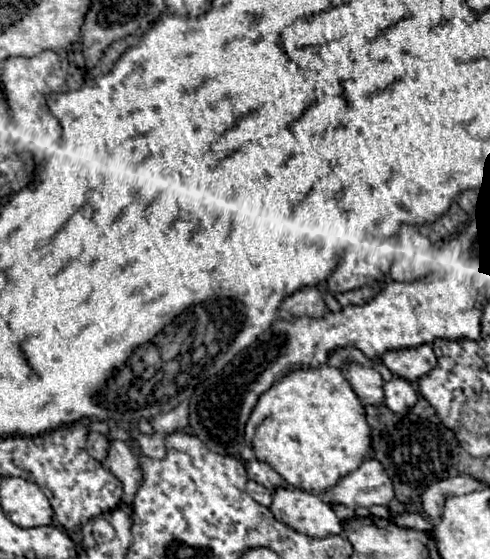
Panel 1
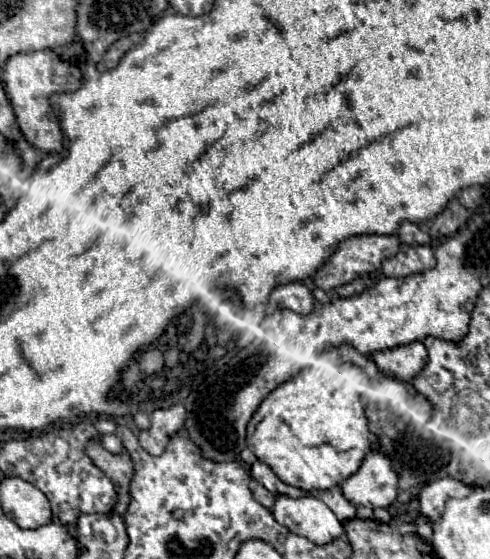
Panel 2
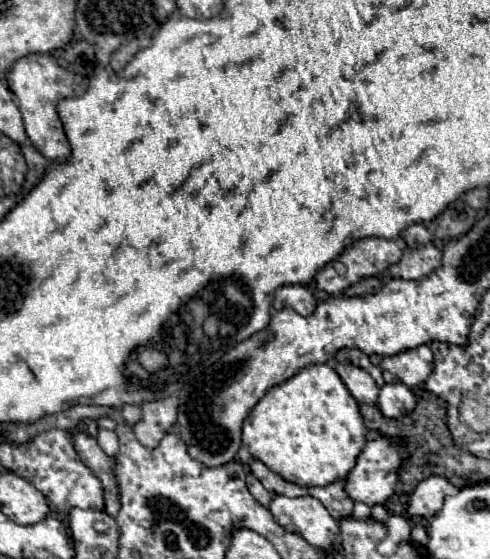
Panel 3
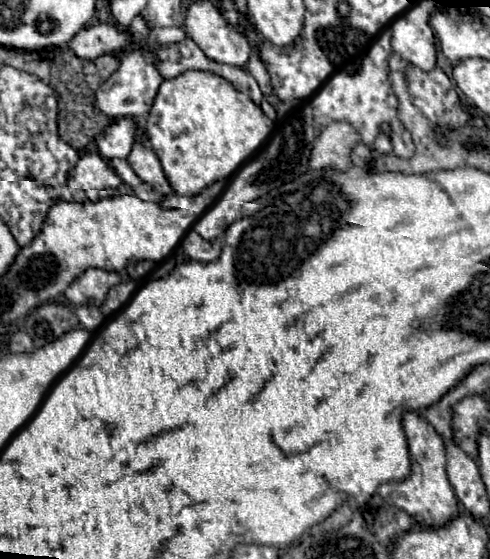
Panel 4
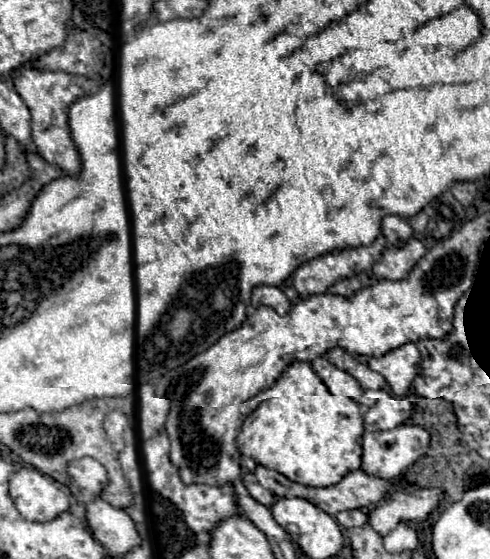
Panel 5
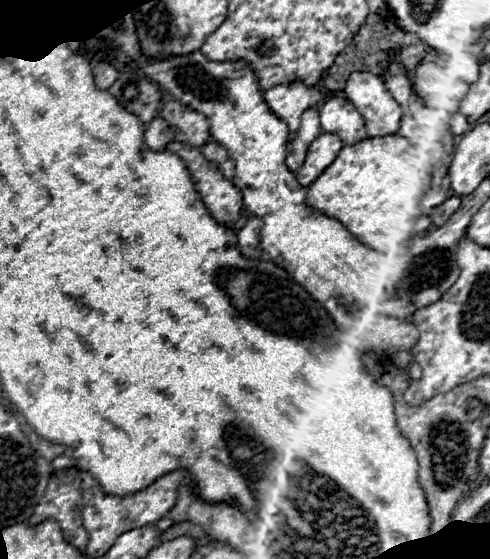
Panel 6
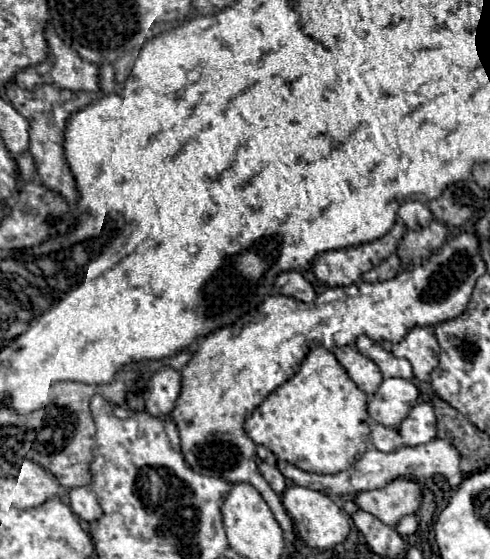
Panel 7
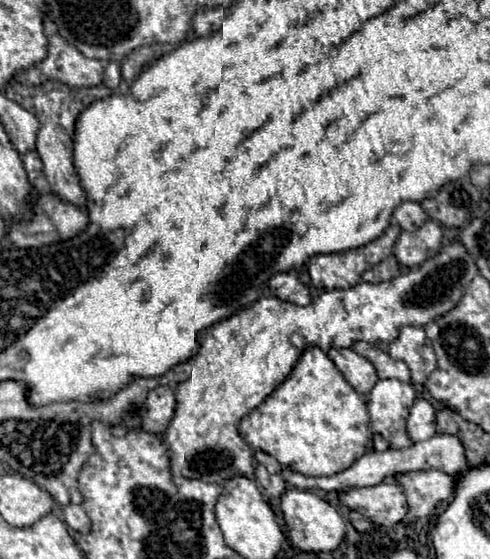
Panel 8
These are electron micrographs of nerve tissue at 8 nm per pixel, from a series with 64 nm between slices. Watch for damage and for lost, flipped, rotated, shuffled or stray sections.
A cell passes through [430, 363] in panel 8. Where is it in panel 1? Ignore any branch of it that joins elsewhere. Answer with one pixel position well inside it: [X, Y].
[412, 364]

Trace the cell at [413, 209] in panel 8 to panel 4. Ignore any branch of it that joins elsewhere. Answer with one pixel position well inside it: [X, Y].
[90, 316]

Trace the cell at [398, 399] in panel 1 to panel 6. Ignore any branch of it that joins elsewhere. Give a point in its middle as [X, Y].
[337, 116]

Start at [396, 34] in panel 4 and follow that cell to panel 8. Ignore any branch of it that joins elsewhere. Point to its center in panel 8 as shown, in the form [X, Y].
[75, 515]

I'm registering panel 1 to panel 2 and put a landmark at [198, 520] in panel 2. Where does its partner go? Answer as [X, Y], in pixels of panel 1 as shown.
[198, 518]

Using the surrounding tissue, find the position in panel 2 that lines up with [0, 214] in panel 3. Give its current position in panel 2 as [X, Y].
[5, 217]

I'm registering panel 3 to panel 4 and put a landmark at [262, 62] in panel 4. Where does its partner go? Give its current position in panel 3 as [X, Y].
[259, 503]

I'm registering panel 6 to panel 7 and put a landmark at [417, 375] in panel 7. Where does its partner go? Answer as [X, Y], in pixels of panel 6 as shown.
[312, 99]

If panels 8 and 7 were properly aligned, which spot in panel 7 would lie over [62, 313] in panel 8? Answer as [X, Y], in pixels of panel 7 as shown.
[59, 315]

